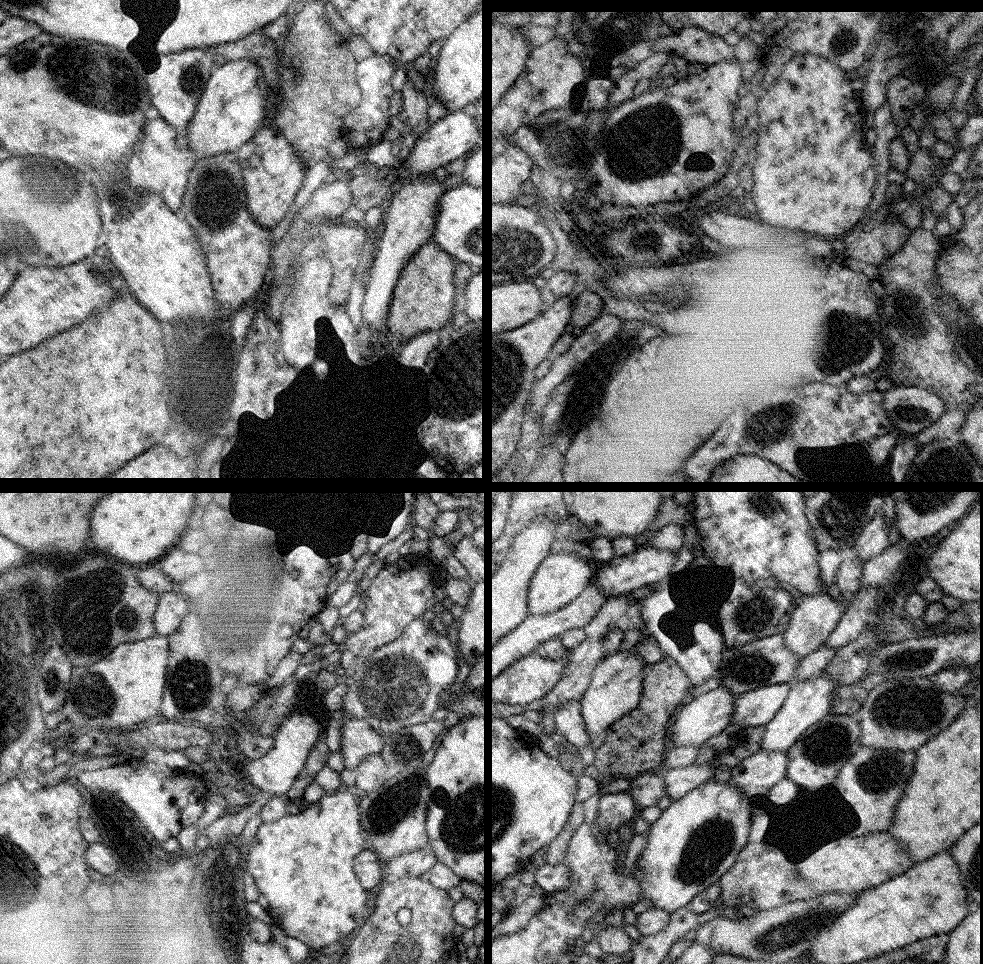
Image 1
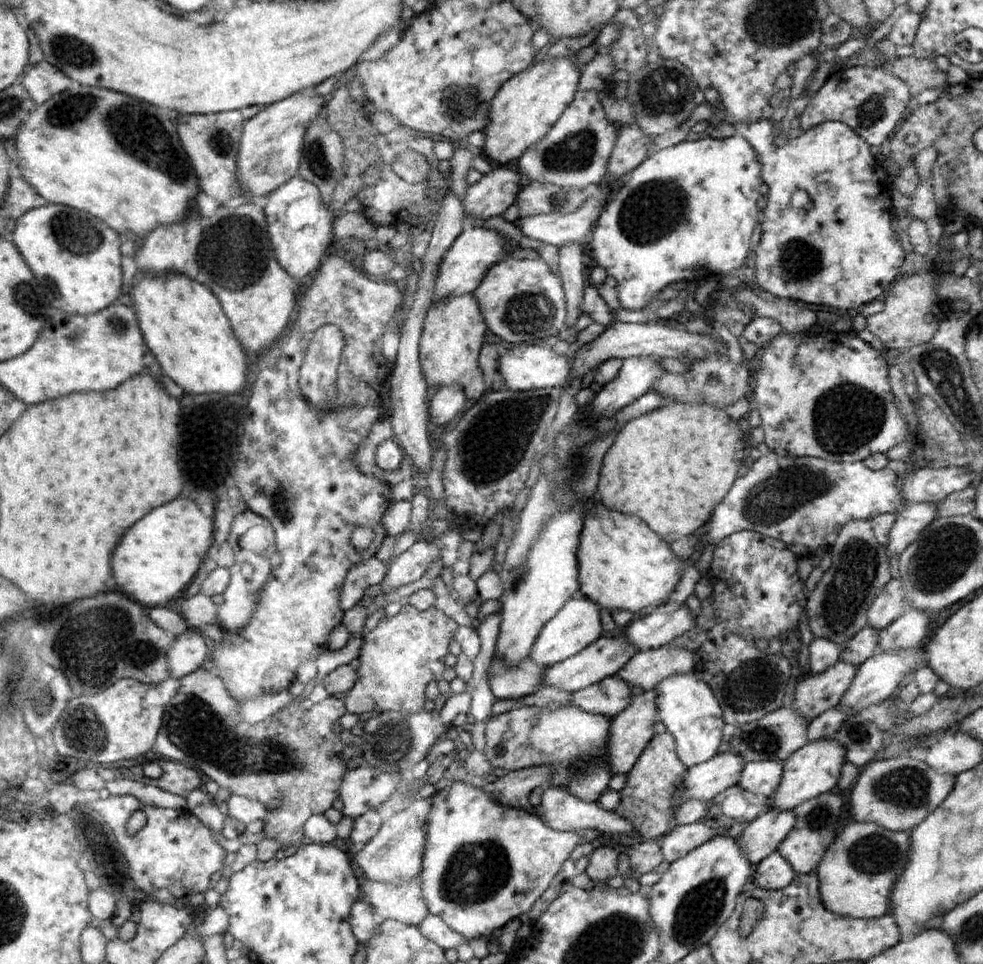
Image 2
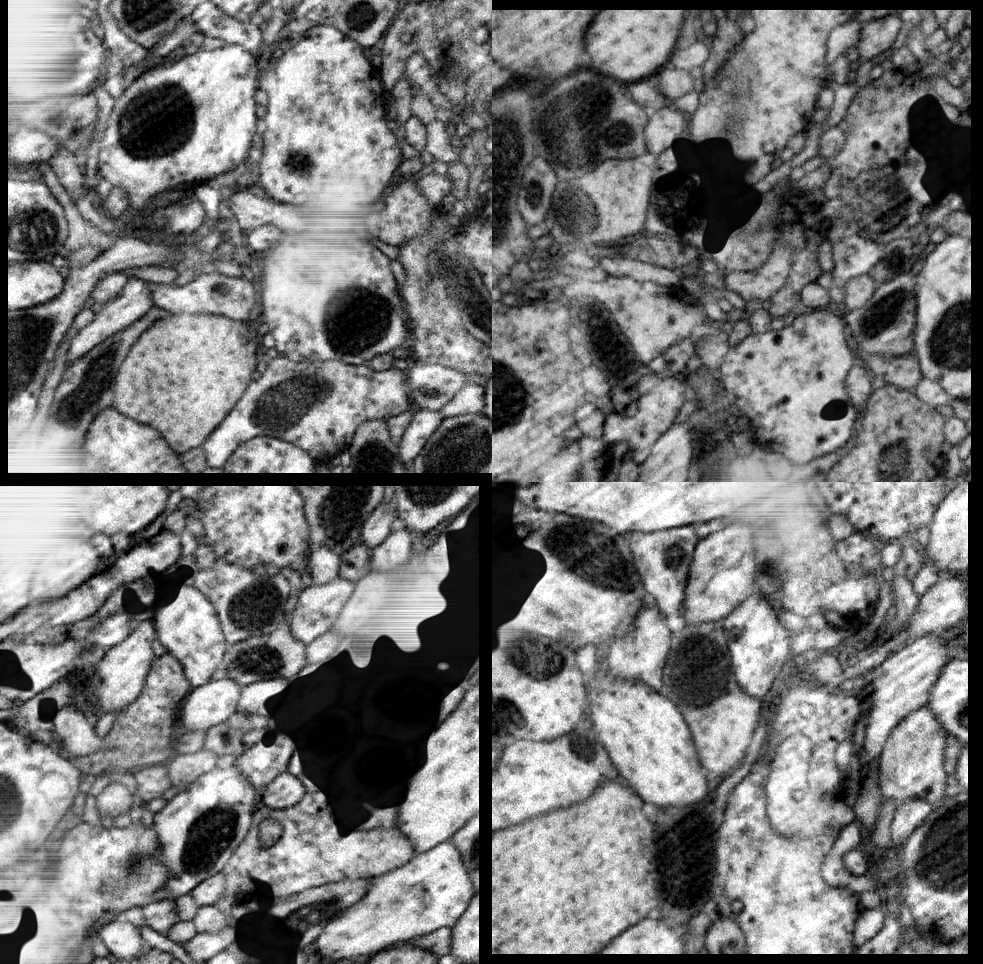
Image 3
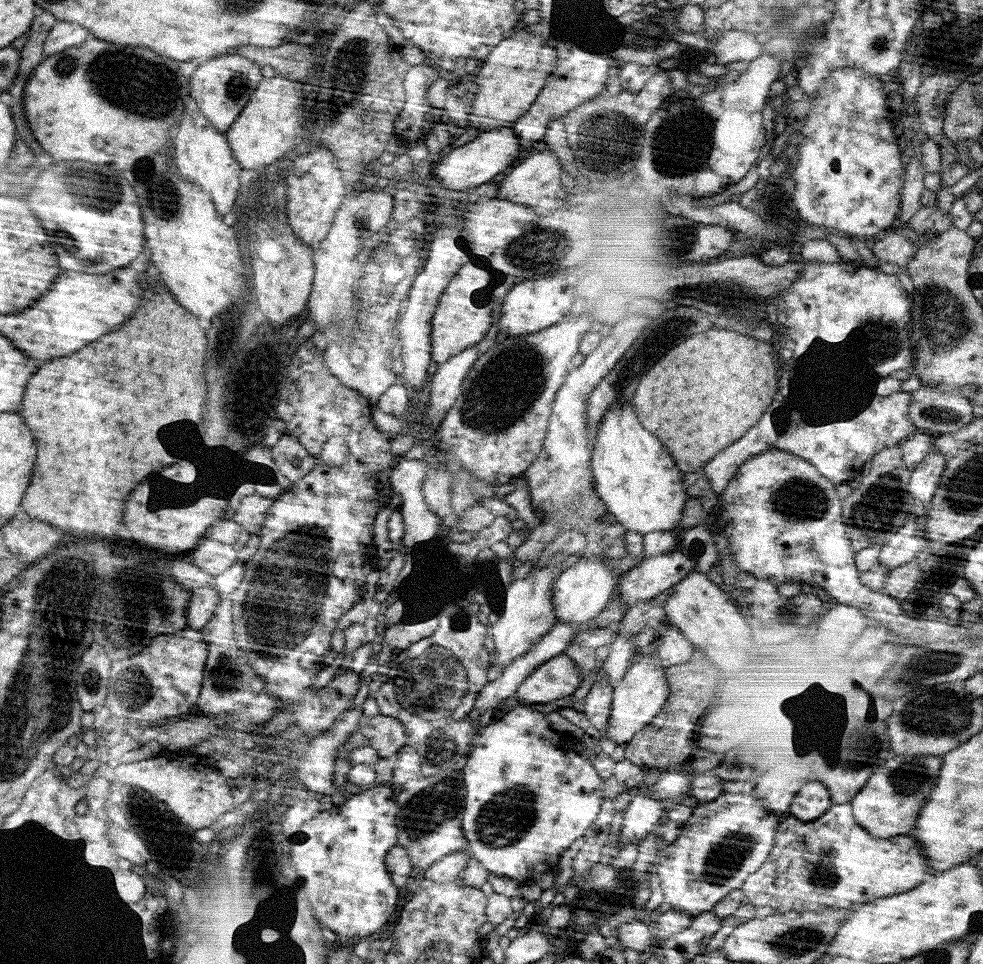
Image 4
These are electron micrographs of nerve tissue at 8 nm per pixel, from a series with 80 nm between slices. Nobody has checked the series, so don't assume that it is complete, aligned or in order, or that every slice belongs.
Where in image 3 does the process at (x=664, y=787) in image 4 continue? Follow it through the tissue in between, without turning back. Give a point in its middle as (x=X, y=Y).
(x=153, y=782)

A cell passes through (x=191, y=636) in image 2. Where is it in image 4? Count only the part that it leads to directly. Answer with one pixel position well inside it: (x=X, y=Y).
(x=204, y=603)

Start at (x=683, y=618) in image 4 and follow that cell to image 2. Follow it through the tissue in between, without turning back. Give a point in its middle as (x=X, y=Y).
(x=688, y=709)

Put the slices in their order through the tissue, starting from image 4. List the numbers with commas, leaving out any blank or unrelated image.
4, 1, 3, 2

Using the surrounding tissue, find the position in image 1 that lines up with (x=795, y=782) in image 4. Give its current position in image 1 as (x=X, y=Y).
(x=764, y=781)

